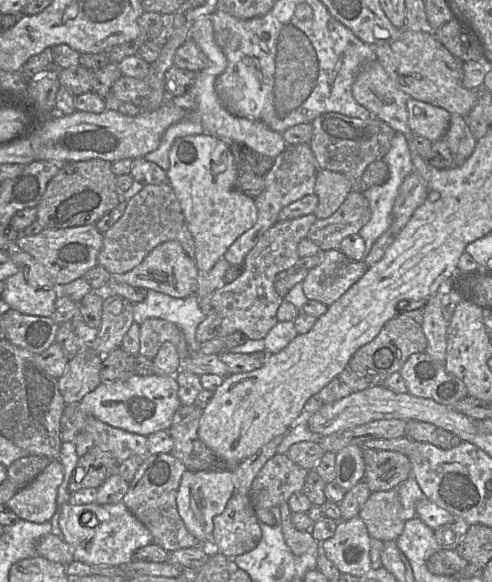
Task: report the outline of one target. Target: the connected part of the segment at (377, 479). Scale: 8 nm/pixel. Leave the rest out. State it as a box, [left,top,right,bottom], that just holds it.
[363,449,411,493]

